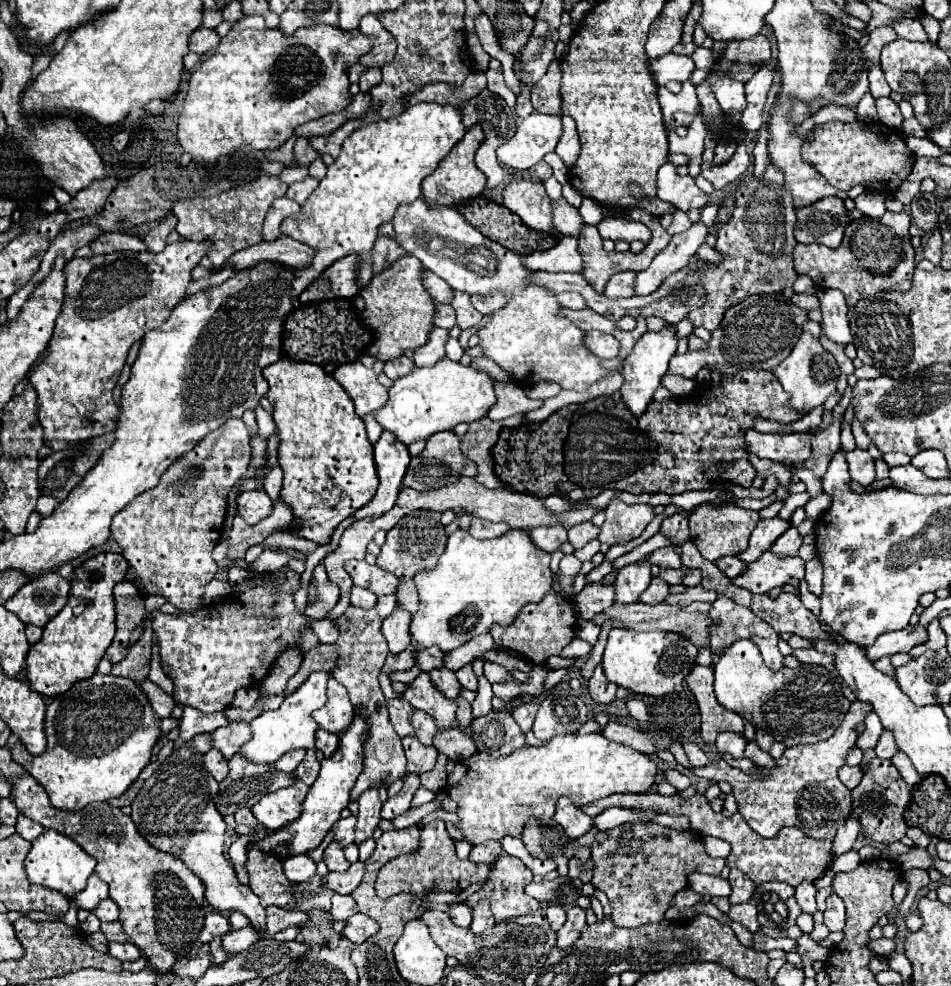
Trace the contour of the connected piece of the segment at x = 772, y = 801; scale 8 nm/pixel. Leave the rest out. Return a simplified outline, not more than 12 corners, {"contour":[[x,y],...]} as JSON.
{"contour":[[872,706],[832,738],[786,748],[762,776],[724,760],[692,772],[734,788],[762,838],[796,826],[830,840],[850,816],[838,780]]}

